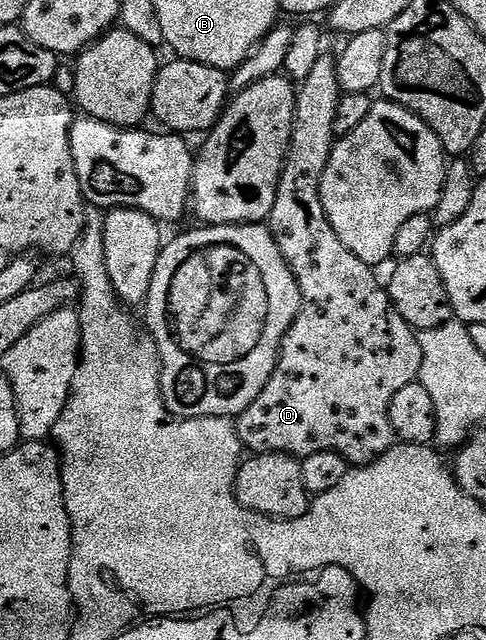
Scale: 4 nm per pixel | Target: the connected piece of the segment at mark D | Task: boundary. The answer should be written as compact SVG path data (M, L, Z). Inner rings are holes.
M324 55L317 61L306 80L298 86L295 94L295 126L291 132L291 146L287 149L287 159L283 162L283 173L279 177L277 195L269 218L269 228L275 237L277 247L283 258L289 263L289 267L299 284L301 307L297 319L291 324L285 335L283 348L279 354L279 362L269 379L269 383L265 383L265 391L261 391L261 395L257 395L257 399L253 399L251 406L239 414L237 424L239 426L239 438L244 450L250 451L252 454L290 453L292 457L302 459L313 455L317 451L337 451L352 466L358 467L368 465L375 458L385 455L385 451L389 451L391 446L396 444L397 438L393 427L389 423L389 403L393 403L393 395L397 395L397 391L401 391L404 387L409 387L409 383L419 380L421 343L419 342L419 333L412 329L409 323L405 323L405 319L401 319L397 307L387 294L384 282L382 280L379 282L375 278L376 270L372 266L361 263L361 259L357 259L357 255L353 255L353 251L349 251L349 247L345 247L345 243L341 243L341 239L337 239L337 231L333 231L333 227L325 215L325 207L321 203L321 179L325 175L325 167L329 163L331 152L337 140L335 120L337 119L337 105L340 96L341 90L336 71L336 60L332 56Z

